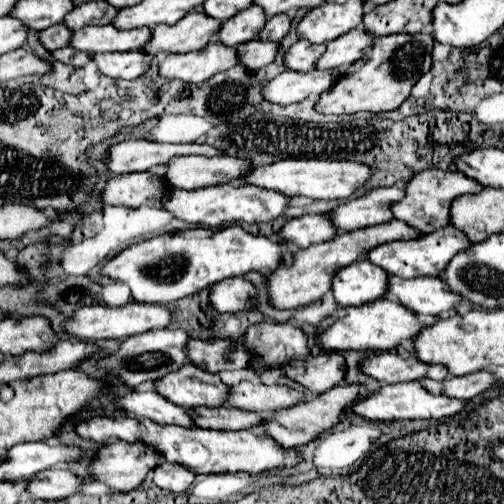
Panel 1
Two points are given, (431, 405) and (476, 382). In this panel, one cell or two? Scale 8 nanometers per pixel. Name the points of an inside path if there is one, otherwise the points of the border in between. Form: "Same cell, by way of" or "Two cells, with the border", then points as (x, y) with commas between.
Two cells, with the border (418, 381), (428, 392), (433, 393), (433, 395), (449, 396), (450, 398), (457, 398), (458, 400), (466, 402)

